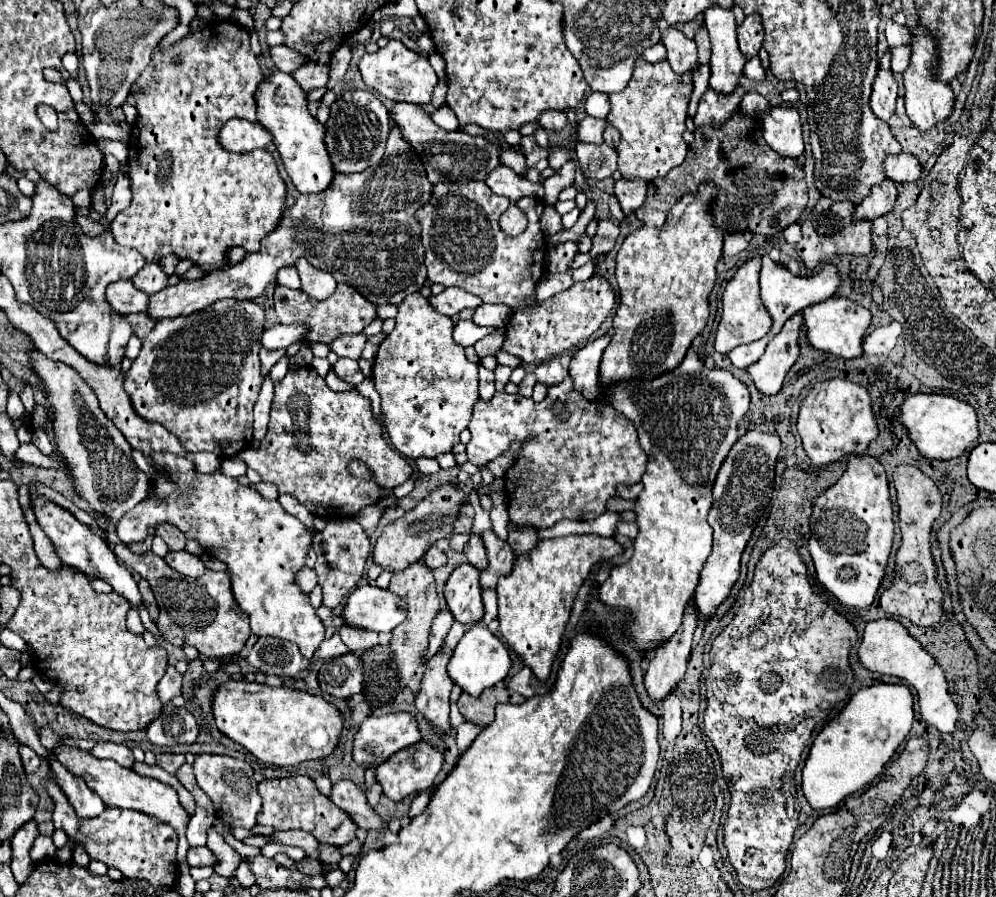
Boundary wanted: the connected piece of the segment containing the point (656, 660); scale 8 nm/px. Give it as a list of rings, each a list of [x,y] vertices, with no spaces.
[[[690,599],[680,629],[672,635],[672,639],[664,641],[664,647],[658,647],[654,657],[650,659],[644,685],[652,699],[664,699],[684,677],[696,621],[698,611],[694,607],[694,601]]]

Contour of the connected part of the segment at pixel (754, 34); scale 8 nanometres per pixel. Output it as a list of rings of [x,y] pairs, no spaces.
[[[748,15],[744,19],[744,23],[738,27],[738,43],[740,43],[740,51],[746,57],[754,57],[758,55],[760,47],[762,47],[762,39],[764,39],[764,29],[760,23],[758,15]]]

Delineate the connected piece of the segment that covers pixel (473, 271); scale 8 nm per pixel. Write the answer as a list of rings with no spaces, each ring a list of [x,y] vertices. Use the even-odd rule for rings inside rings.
[[[484,181],[472,183],[436,183],[430,201],[416,211],[416,221],[422,227],[422,245],[426,247],[426,269],[428,279],[432,283],[442,283],[446,287],[462,287],[472,295],[482,297],[484,303],[504,303],[508,307],[522,309],[524,297],[532,297],[536,283],[544,275],[542,267],[546,263],[544,249],[544,233],[540,229],[540,217],[544,211],[544,203],[538,197],[522,197],[516,201],[518,209],[526,215],[528,227],[524,233],[510,237],[500,229],[498,219],[512,205],[508,197],[492,193],[492,189]]]

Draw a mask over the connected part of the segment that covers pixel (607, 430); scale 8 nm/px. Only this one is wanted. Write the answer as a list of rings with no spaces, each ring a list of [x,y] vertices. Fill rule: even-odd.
[[[566,377],[562,383],[548,387],[548,395],[544,401],[534,403],[522,395],[508,395],[496,391],[490,401],[478,399],[474,403],[474,415],[468,425],[472,439],[466,445],[466,455],[470,463],[492,461],[492,455],[500,455],[508,449],[510,441],[522,439],[524,451],[518,461],[506,471],[504,483],[510,495],[508,515],[514,523],[530,523],[534,527],[546,529],[552,527],[558,519],[594,519],[604,513],[606,501],[616,495],[618,483],[638,483],[646,469],[646,453],[638,443],[638,433],[630,419],[620,415],[616,409],[608,405],[596,405],[580,391],[574,389],[572,379]]]

